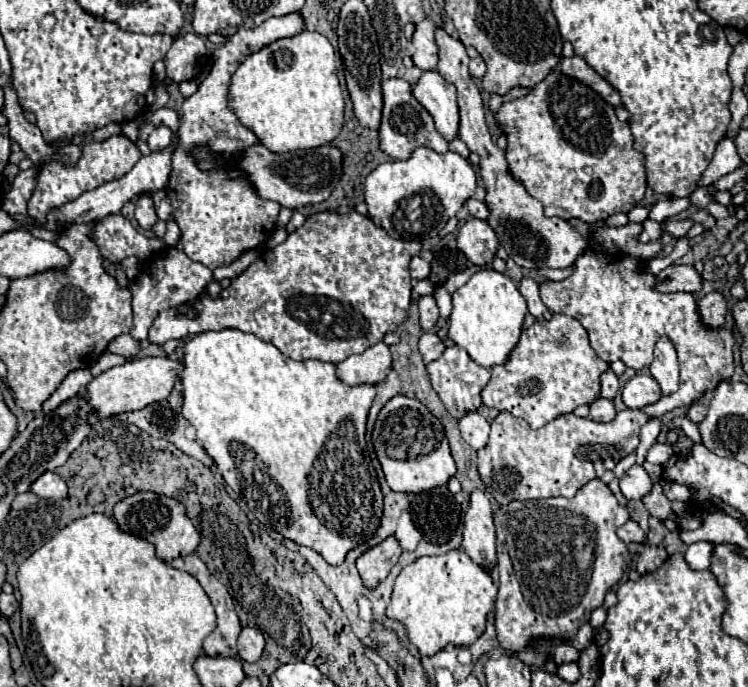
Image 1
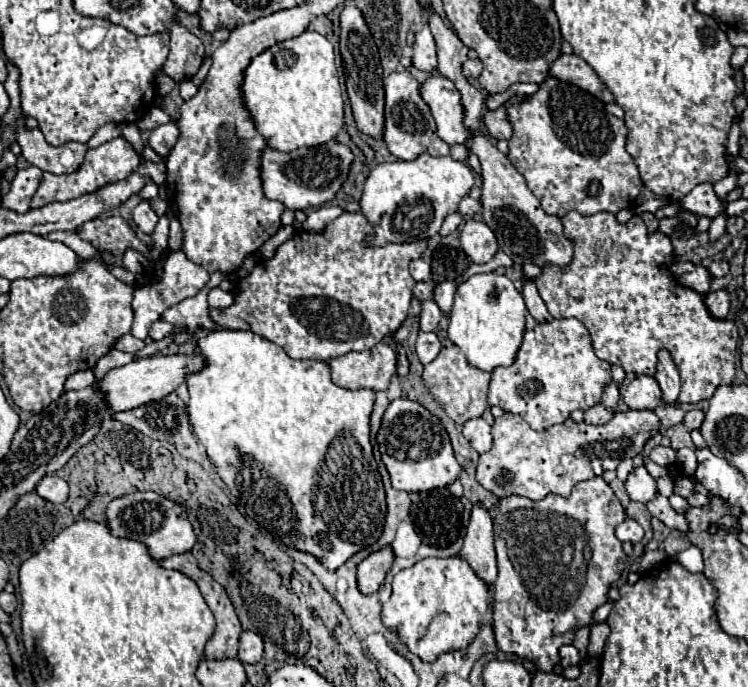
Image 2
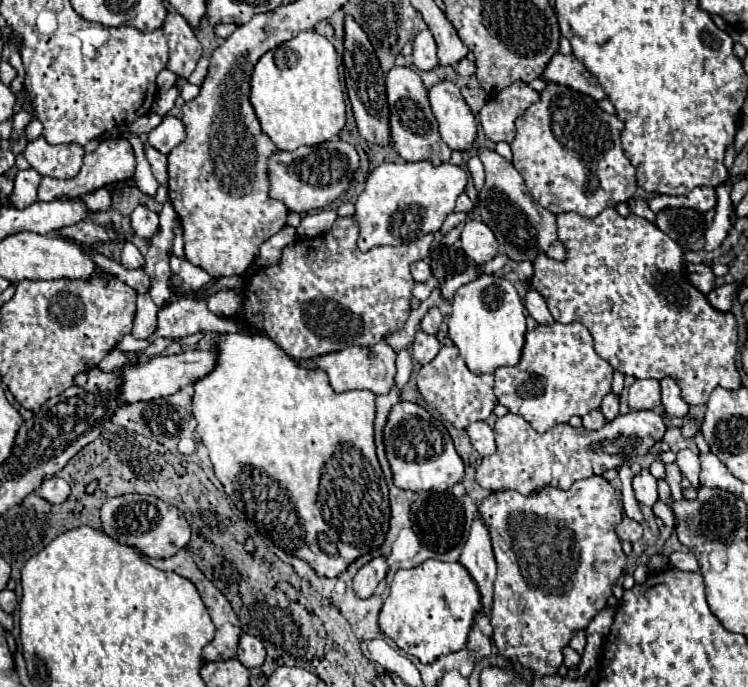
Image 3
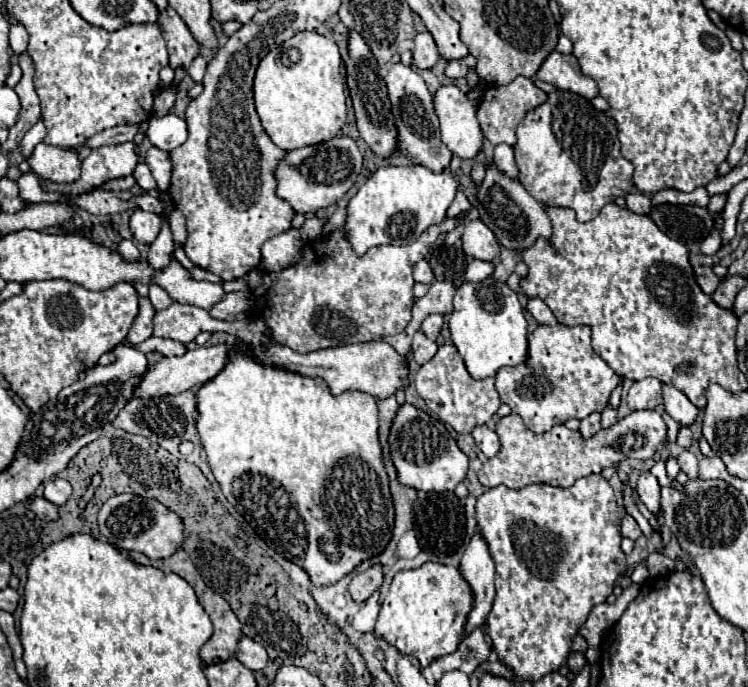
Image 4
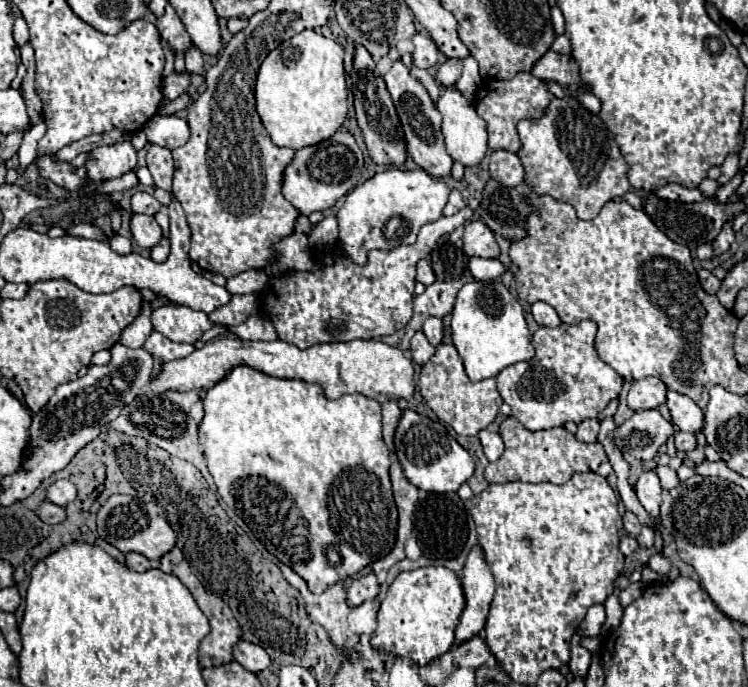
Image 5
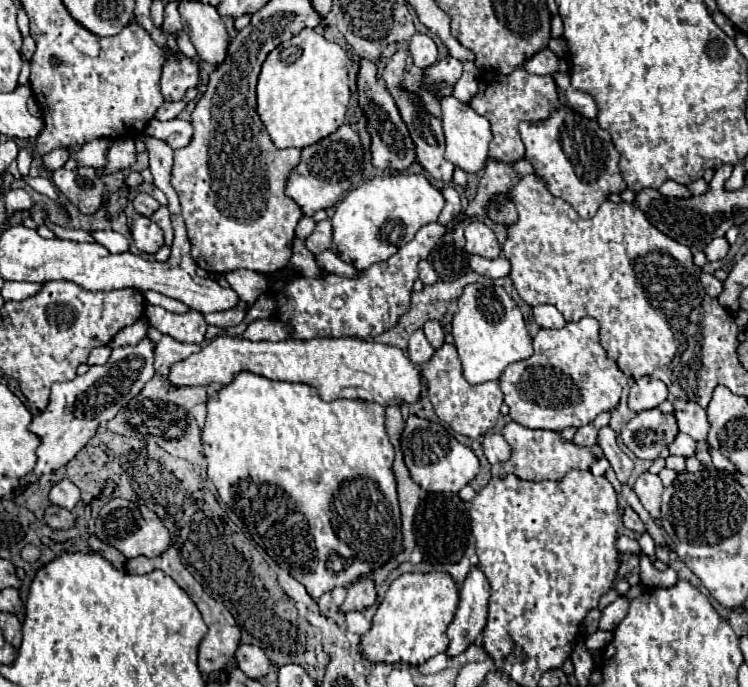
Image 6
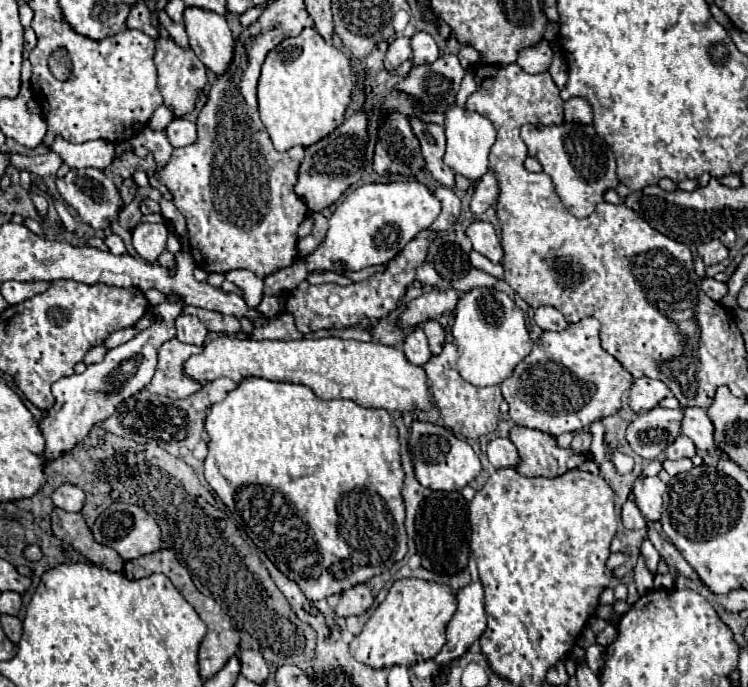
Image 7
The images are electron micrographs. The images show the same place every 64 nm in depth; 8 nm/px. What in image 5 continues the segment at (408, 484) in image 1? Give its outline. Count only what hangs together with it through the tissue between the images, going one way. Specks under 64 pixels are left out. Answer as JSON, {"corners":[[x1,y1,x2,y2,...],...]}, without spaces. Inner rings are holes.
{"corners":[[406,410,396,428,396,454,404,468,406,478,426,492,458,492,458,488,474,474,474,458,468,450,464,450,454,436,440,422,432,422,430,418]]}

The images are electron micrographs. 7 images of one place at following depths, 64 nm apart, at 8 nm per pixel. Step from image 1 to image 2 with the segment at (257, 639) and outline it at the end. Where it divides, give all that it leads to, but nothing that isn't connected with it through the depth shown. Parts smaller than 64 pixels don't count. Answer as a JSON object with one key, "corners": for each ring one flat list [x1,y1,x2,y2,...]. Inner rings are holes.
{"corners":[[242,632,240,634,240,648,238,648,238,660,242,664,256,664,260,662,264,654,262,638,254,632]]}

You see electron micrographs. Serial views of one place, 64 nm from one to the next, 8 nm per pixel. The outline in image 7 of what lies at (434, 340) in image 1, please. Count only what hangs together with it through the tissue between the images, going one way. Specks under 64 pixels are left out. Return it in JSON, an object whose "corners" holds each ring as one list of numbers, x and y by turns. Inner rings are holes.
{"corners":[[414,328,406,338,404,338,404,356,416,364,416,366,424,366,428,362,430,354,430,346,428,346,428,338,424,334,422,328]]}

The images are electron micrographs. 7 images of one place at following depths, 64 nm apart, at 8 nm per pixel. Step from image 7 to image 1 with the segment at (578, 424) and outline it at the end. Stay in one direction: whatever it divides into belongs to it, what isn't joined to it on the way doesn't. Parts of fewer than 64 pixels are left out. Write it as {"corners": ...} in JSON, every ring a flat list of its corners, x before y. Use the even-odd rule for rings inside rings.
{"corners":[[554,314,552,320,536,322,534,326,526,328,520,336,518,346,512,350,508,362,492,368,492,378,490,378,488,386,482,390,482,402,488,408,506,410,518,418,524,418,536,430,536,428,546,426,550,420,570,414,576,406,592,404,600,396,600,376,608,368,610,368,610,364,600,360,598,354,592,350,584,326,576,318,570,318,564,314]]}

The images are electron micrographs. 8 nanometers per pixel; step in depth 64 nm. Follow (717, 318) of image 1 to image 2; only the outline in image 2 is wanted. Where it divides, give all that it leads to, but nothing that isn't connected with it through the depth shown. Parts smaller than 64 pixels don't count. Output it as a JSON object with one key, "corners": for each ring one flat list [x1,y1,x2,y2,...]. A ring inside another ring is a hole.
{"corners":[[726,290,708,292,704,296,704,302,706,302,706,306,714,318,726,318,726,314,730,310,730,294]]}

